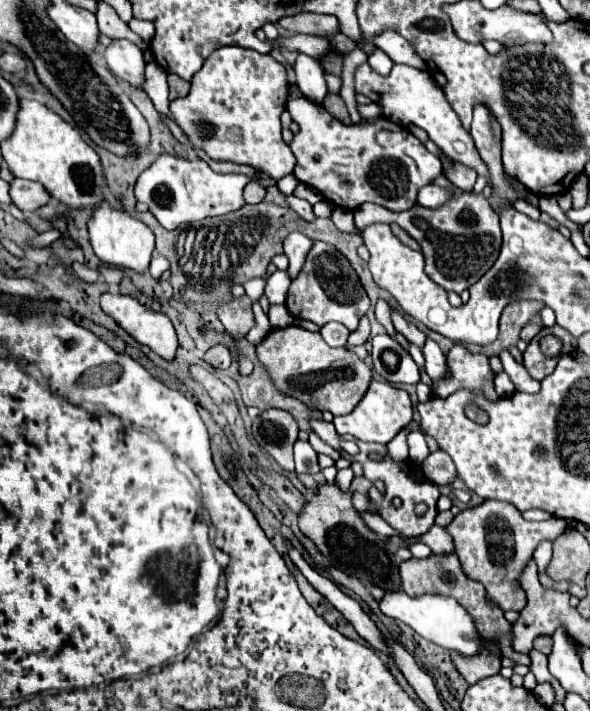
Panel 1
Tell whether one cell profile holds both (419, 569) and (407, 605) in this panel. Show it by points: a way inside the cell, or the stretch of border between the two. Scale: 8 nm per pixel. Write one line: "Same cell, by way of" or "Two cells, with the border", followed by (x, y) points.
Two cells, with the border (401, 589), (411, 596), (426, 593), (452, 596), (465, 608), (469, 616), (473, 617), (480, 635)

